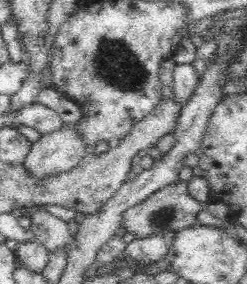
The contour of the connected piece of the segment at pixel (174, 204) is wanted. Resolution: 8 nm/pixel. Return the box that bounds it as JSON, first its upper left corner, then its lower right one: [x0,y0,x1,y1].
[120,181,205,239]

